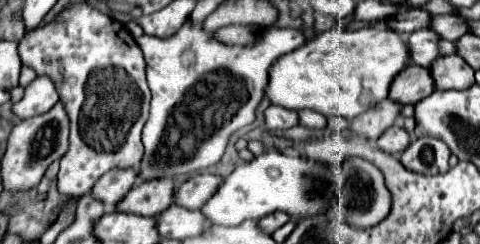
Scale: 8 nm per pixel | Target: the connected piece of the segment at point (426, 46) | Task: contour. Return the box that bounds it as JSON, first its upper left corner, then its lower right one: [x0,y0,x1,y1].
[407,29,439,67]

